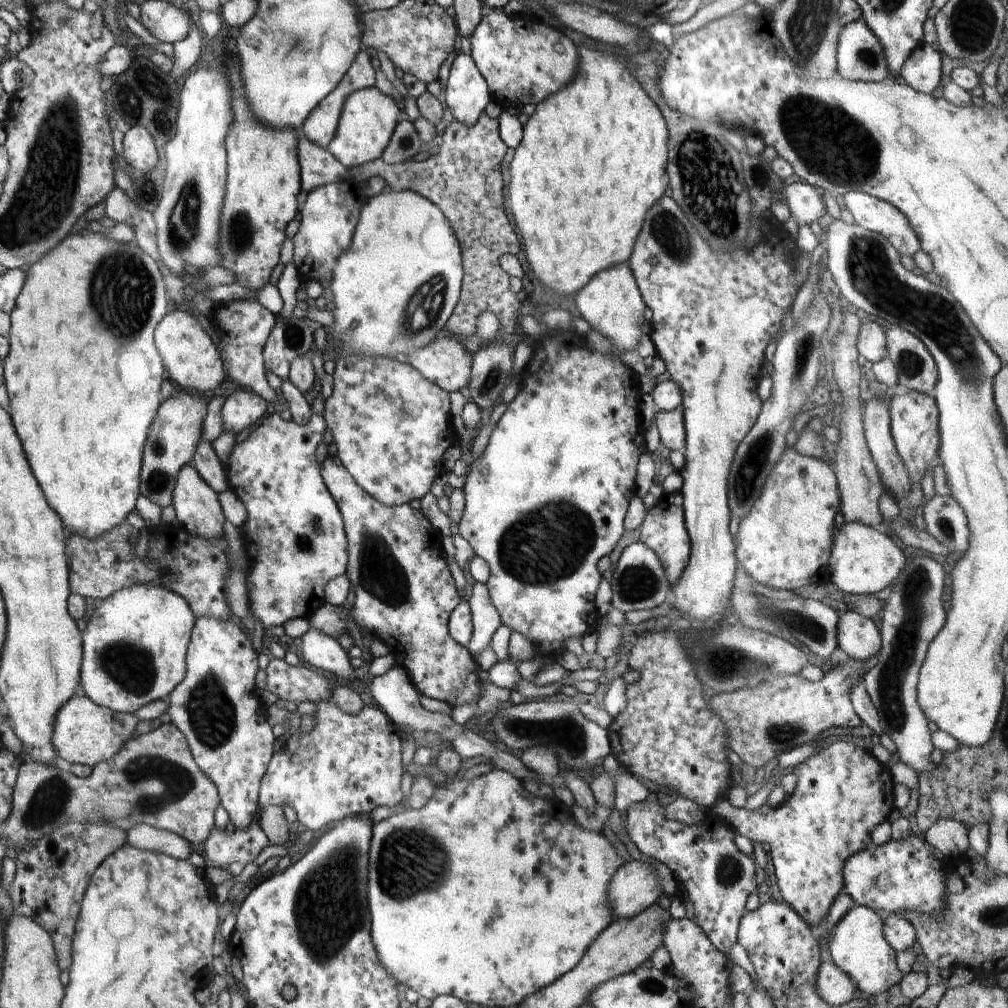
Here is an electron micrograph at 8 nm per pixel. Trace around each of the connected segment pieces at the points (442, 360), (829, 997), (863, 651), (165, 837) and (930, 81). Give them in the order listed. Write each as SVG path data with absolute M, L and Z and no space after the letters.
M446 333L409 355L409 366L446 393L459 392L468 386L473 362L462 347L456 337Z
M822 948L822 964L818 968L816 976L816 992L822 996L822 1000L828 1006L839 1006L850 1002L852 998L858 995L856 984L846 976L838 964L834 964L832 956L828 954L828 948Z
M846 608L839 613L837 646L850 659L874 660L881 649L881 634L871 618Z
M144 823L128 830L128 846L166 854L176 860L189 860L192 853L190 844L180 836Z
M923 41L904 60L900 76L913 90L930 94L938 88L942 76L942 56Z

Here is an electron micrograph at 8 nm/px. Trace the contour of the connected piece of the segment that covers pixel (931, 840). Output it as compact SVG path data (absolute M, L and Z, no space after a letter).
M941 819L929 831L923 834L925 842L936 848L944 858L954 856L962 856L969 849L969 830L961 823L953 819Z

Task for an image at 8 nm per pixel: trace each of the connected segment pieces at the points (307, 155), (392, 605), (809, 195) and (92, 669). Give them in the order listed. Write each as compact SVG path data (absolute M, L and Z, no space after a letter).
M298 128L298 162L302 188L310 193L314 188L324 184L345 181L350 178L348 168L345 168L328 150L312 144L302 128Z
M326 456L319 468L328 492L340 510L346 534L347 578L356 587L356 602L350 611L352 622L360 629L372 632L394 656L395 665L403 669L420 695L446 702L456 707L476 703L482 691L483 670L466 647L460 646L448 632L450 614L461 603L455 580L445 561L443 536L429 522L422 511L409 504L387 506L362 491L334 456Z
M802 181L786 184L782 188L783 200L798 227L802 224L810 225L812 222L819 223L820 218L827 214L827 206L822 194L820 190Z
M132 584L108 596L94 607L85 629L85 662L82 688L85 696L115 712L132 714L156 700L162 700L182 683L186 674L186 656L195 618L186 600L164 584Z

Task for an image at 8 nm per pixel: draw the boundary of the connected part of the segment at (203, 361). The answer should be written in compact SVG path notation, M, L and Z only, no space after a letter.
M179 308L166 314L157 325L153 338L166 372L180 388L196 390L205 396L225 381L223 360L218 349L189 309Z

